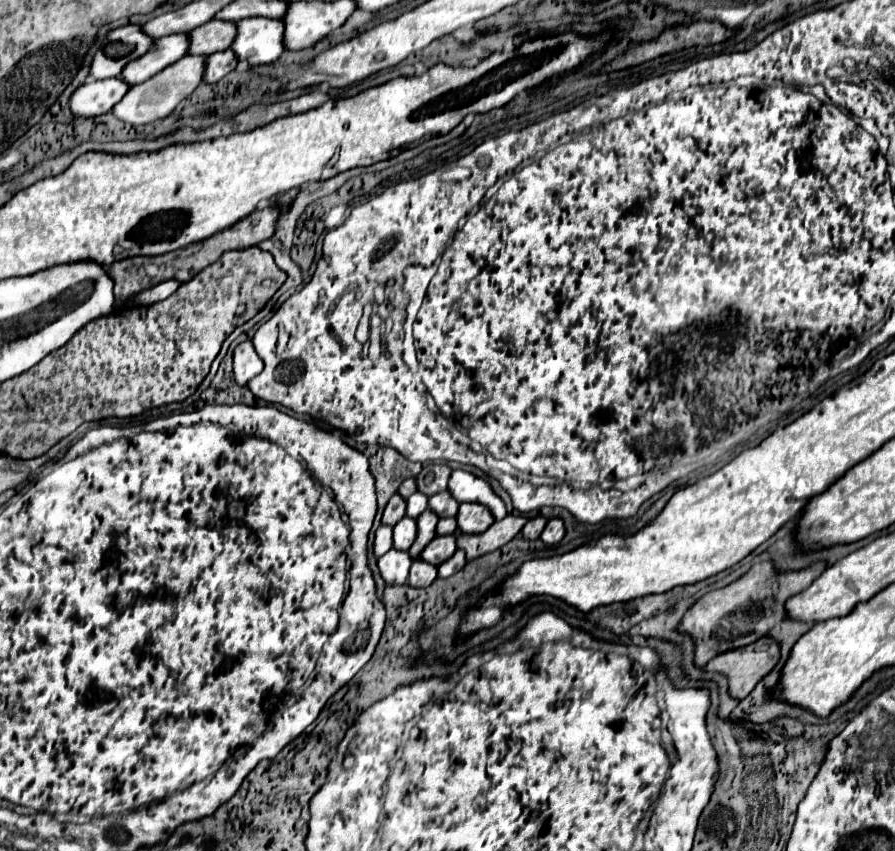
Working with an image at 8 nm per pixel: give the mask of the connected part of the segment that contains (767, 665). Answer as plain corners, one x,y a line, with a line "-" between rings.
771,636
715,656
705,670
721,672
729,678
729,694
743,700
779,662
781,644

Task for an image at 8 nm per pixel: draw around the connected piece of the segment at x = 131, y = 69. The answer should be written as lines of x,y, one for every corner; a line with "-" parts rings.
171,34
163,36
153,42
151,50
141,56
131,60
123,70
121,70
121,80
127,82
129,86
141,84
161,72
165,66
177,62
187,54
187,34

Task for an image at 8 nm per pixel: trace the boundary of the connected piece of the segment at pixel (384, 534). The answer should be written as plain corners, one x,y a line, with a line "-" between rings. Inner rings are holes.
379,526
379,530
375,532
373,552
377,558
381,558
385,552
391,550
391,534
393,534
393,528
389,528
389,526

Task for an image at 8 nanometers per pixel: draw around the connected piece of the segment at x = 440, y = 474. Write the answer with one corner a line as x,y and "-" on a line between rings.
425,464
423,470
419,472
417,480
417,490
433,496
441,490
447,490
447,480
449,480
451,468
447,464

